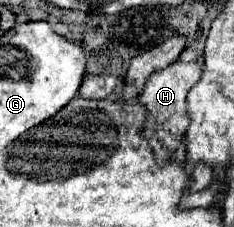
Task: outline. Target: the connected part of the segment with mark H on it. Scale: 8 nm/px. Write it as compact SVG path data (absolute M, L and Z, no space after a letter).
M174 61L172 65L152 73L144 85L144 91L140 93L140 101L148 109L144 133L146 133L148 143L154 149L160 163L164 163L166 159L170 159L176 153L180 139L184 137L184 133L190 125L190 117L186 111L186 95L188 95L190 87L200 79L200 75L202 75L202 63L200 61L192 61L192 63Z

